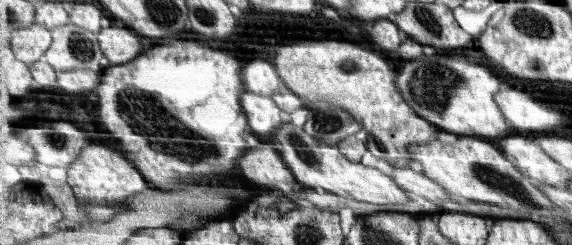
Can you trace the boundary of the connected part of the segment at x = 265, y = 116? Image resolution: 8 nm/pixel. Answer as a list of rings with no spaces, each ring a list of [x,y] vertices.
[[[246,91],[242,94],[242,106],[250,118],[252,133],[260,134],[262,140],[274,136],[287,120],[284,111],[269,96]]]

